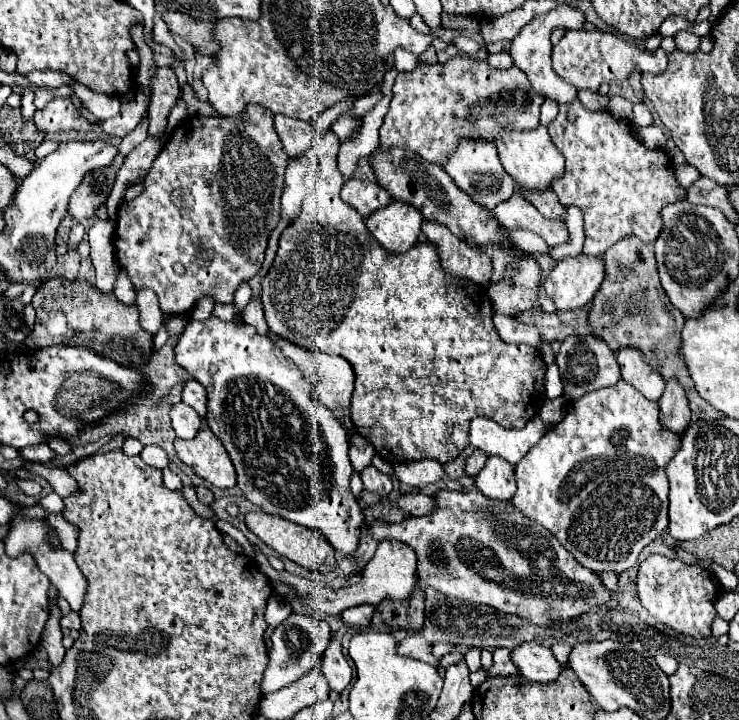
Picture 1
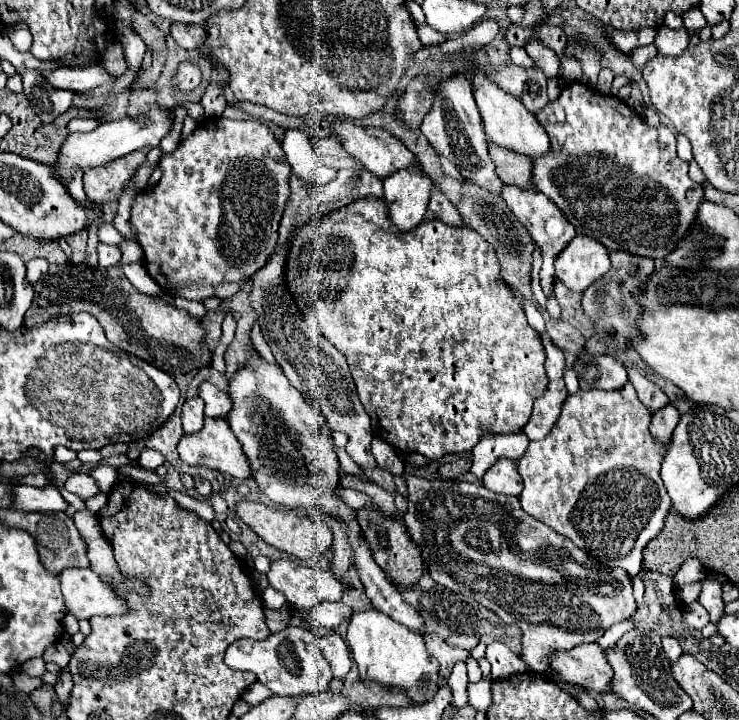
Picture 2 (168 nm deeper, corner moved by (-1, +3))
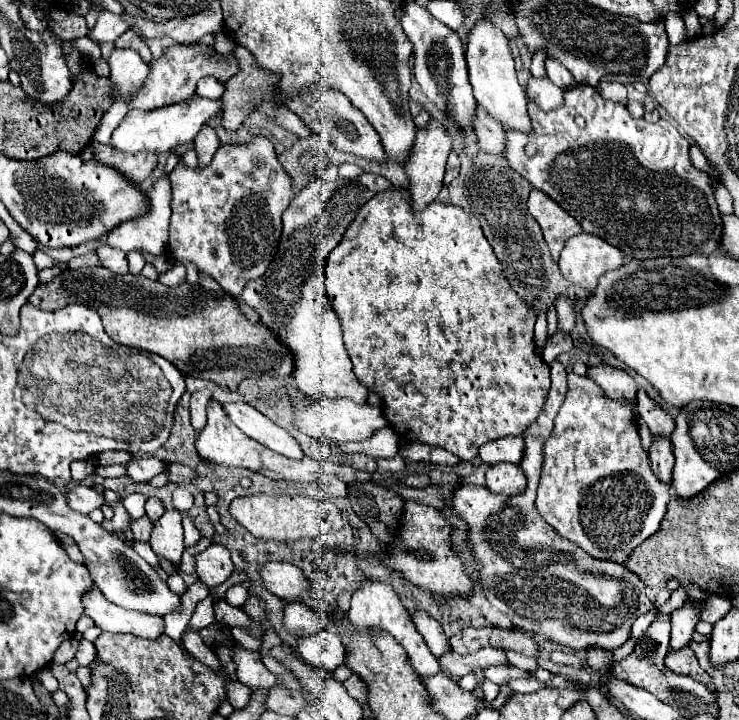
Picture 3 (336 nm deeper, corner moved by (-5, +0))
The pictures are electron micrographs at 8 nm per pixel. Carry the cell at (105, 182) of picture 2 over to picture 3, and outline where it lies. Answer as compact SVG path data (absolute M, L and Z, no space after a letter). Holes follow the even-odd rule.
M93 141L93 155L99 163L111 165L125 173L133 183L145 181L157 167L157 153L123 153L111 145Z

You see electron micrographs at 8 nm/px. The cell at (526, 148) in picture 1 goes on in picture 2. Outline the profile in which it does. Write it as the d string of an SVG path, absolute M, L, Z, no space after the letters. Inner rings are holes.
M481 72L475 74L473 96L475 96L475 102L479 106L479 112L481 112L481 118L483 118L483 126L485 126L485 132L487 132L491 142L495 142L501 148L507 148L507 150L511 150L515 154L525 154L531 160L549 154L551 142L549 142L547 132L537 122L535 114L525 110L523 104L515 96L499 90L499 86L487 82L487 78Z

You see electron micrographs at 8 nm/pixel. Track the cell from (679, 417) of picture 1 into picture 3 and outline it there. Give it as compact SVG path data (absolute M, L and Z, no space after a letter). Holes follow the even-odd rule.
M667 439L667 441L653 441L649 459L651 459L651 469L653 469L655 477L657 477L661 483L671 485L671 471L673 471L673 461L675 461L675 457L673 457L673 453L671 453L671 443L669 443L669 439Z

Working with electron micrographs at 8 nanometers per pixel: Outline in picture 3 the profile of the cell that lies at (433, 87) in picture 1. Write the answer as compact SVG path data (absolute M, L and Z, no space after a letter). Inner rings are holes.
M531 77L527 83L527 97L535 101L543 111L553 111L563 105L563 89L553 85L547 77Z

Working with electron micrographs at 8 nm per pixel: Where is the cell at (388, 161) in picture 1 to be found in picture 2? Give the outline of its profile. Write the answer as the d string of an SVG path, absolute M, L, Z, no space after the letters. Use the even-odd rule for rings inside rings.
M333 124L331 126L333 132L339 136L343 148L355 158L359 160L371 174L375 174L377 178L385 180L387 174L395 174L399 170L407 170L407 168L415 168L419 162L417 162L417 156L401 142L397 140L395 136L391 136L389 132L381 130L381 128L361 128L361 126L353 126L353 124Z

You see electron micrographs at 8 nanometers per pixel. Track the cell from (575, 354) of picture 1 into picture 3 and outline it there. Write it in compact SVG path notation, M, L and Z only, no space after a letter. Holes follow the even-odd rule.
M601 363L599 367L591 367L587 377L593 379L607 393L607 397L611 397L617 403L633 403L637 399L635 381L621 369Z

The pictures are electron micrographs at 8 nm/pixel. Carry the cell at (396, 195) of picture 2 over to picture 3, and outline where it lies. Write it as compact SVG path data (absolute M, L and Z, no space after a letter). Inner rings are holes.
M431 117L423 129L417 129L417 141L411 149L409 161L405 163L405 173L409 175L409 181L411 181L411 197L413 197L415 209L423 209L431 201L435 201L435 197L439 195L443 187L443 175L445 175L449 153L451 153L451 137L443 127L443 123Z

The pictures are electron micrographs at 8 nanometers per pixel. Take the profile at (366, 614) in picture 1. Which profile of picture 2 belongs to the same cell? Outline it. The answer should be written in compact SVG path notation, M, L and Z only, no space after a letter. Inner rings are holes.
M319 602L319 606L315 606L315 610L303 612L309 628L323 626L323 628L331 628L331 630L335 630L343 620L349 622L353 614L355 614L353 608L343 602Z

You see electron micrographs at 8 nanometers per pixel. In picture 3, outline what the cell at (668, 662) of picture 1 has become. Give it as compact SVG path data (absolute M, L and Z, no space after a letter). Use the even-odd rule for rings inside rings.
M687 597L687 601L671 613L671 649L681 649L689 643L699 615L703 611L703 601Z

